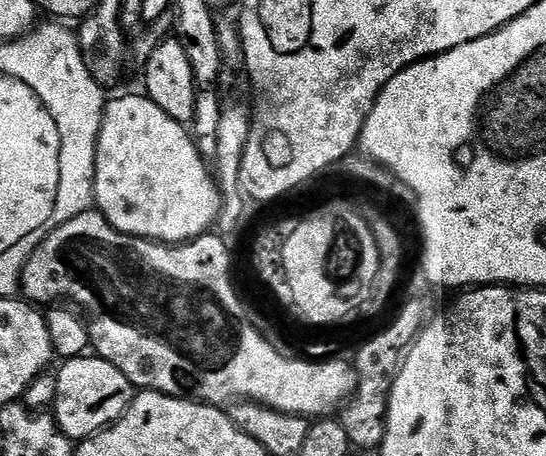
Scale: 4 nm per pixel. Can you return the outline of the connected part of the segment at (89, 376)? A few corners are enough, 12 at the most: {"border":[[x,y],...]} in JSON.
{"border":[[96,356],[62,361],[51,413],[84,440],[119,421],[135,388]]}

